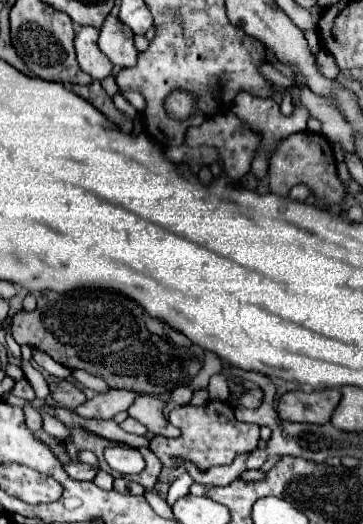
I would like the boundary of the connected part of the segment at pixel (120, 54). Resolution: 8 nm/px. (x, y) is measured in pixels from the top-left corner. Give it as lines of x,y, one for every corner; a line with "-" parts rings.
107,16
101,28
101,52
117,66
129,68
137,62
137,50
133,46
133,34
131,30
117,18

